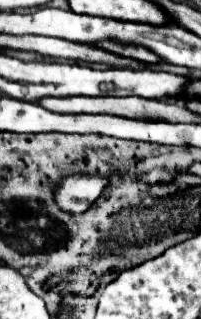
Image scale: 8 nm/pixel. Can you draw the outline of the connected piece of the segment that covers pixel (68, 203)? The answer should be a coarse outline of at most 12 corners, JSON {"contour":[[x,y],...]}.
{"contour":[[71,175],[57,185],[61,209],[81,213],[101,195],[103,175]]}

